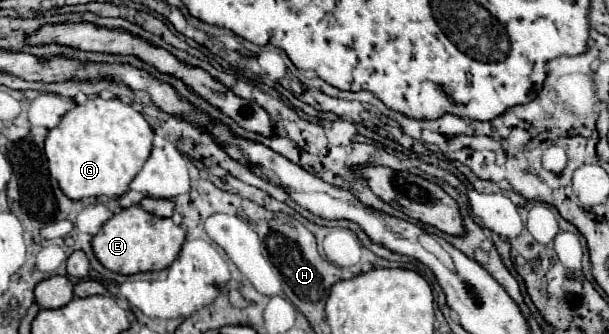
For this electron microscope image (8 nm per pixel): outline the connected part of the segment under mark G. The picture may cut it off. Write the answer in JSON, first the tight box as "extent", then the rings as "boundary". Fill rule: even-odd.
{"extent":[46,99,152,201],"boundary":[[[88,99],[84,105],[76,105],[70,109],[58,127],[50,129],[46,137],[46,157],[48,157],[48,169],[50,175],[58,181],[64,195],[72,201],[80,201],[84,197],[122,197],[128,191],[130,181],[136,177],[136,173],[146,163],[150,151],[152,151],[152,129],[146,123],[146,119],[134,111],[130,105],[118,101],[118,99]]]}

